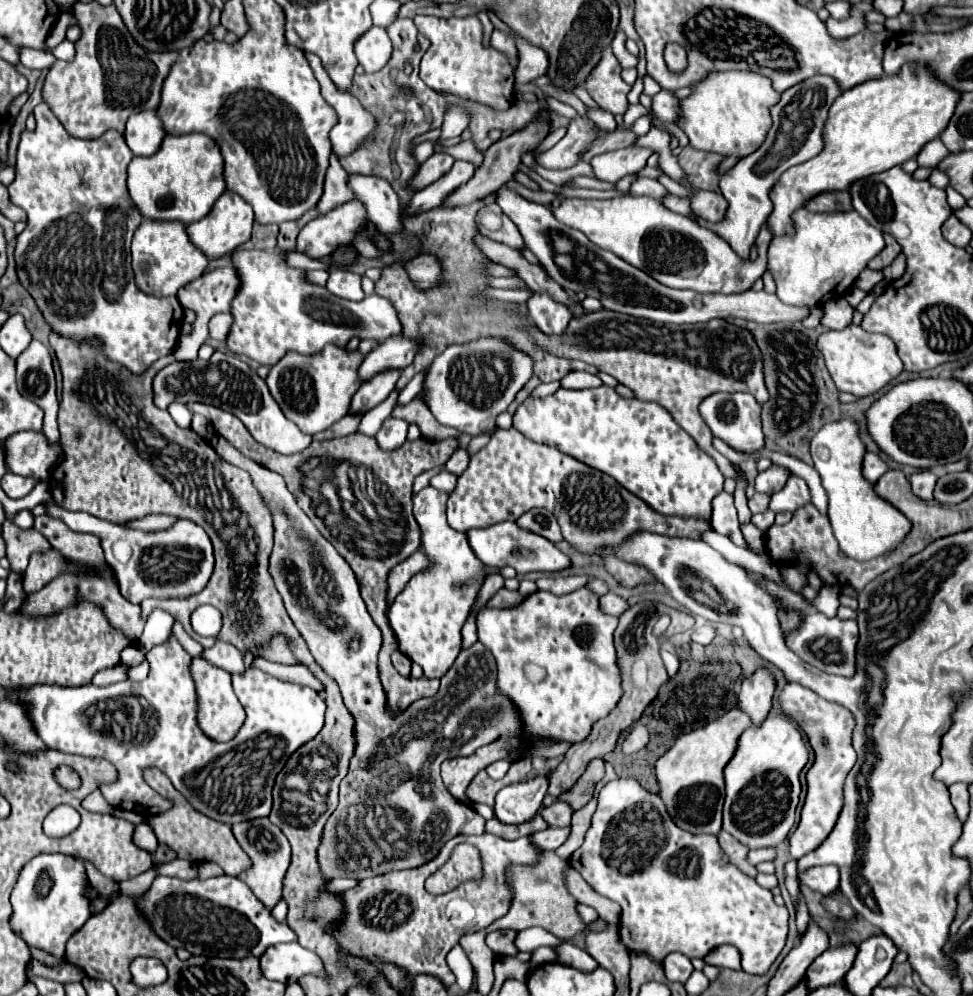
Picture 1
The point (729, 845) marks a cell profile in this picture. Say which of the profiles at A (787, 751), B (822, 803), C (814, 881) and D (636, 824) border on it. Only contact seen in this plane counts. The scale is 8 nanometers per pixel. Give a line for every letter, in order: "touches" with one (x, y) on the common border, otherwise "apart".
A: touches (736, 838)
B: apart
C: apart
D: touches (731, 861)

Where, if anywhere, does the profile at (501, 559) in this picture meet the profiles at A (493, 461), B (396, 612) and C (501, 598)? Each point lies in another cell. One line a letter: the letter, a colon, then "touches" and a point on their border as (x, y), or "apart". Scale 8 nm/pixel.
A: touches (490, 525)
B: touches (473, 550)
C: apart

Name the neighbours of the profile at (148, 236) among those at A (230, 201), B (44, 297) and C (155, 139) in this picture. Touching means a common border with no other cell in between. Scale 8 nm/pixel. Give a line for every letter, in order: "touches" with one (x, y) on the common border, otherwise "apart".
A: touches (195, 244)
B: touches (133, 270)
C: apart

